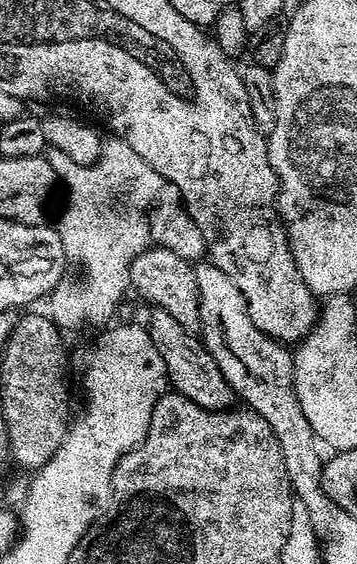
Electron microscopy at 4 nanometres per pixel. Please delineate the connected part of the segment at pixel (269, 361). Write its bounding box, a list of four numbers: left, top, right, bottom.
[194,261,324,471]

